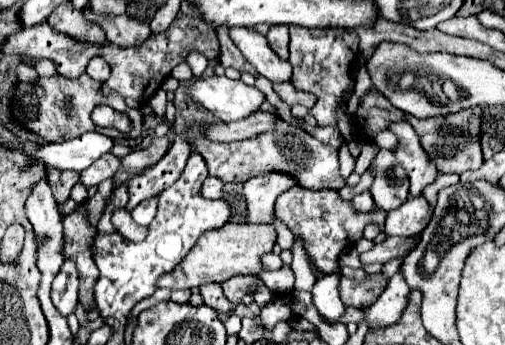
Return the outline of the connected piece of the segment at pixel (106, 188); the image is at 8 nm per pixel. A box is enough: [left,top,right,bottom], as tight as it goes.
[62,179,114,310]

